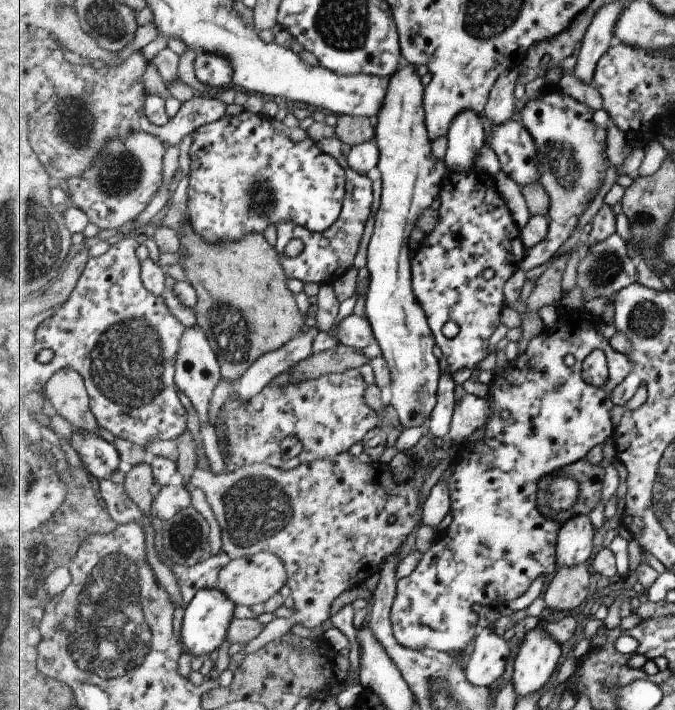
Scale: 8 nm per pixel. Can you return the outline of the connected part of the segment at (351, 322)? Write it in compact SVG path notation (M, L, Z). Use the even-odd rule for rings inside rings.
M350 315L340 320L337 324L337 338L339 344L356 349L367 348L375 342L373 328L366 316Z

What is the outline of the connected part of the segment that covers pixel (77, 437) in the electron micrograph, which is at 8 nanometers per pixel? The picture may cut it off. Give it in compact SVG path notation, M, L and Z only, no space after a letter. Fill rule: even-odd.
M75 432L71 446L78 452L82 466L97 480L107 480L119 468L120 455L114 444L95 434Z

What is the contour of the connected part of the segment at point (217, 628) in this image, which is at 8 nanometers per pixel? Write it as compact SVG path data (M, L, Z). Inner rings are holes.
M219 588L202 589L184 610L183 622L179 632L179 642L183 652L190 656L208 656L227 639L231 622L235 619L237 604L231 602Z

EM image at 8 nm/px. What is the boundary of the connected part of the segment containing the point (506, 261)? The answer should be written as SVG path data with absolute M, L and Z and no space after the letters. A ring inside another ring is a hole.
M473 166L467 171L448 171L443 178L441 194L437 207L441 214L440 226L431 234L425 235L421 246L415 250L412 256L413 265L413 290L417 300L424 306L428 314L428 321L436 345L440 347L442 356L439 359L441 376L443 374L455 374L462 368L475 369L475 366L483 362L489 354L489 340L495 334L502 322L505 296L503 288L507 280L517 272L526 253L522 229L513 220L507 200L499 194L497 184L492 176L481 172ZM492 268L495 272L490 280L483 278L483 272ZM447 322L455 322L459 327L459 333L453 338L447 338L443 334L443 326Z

